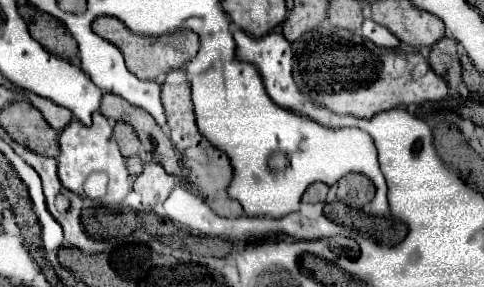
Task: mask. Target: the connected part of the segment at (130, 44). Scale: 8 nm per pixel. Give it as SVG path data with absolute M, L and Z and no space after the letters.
M98 17L92 21L92 31L96 35L100 35L102 39L110 41L112 45L120 47L120 51L124 53L124 59L126 59L126 67L138 79L160 81L168 71L184 67L198 53L198 35L194 31L188 31L188 29L182 29L182 35L172 33L172 35L162 35L162 37L142 37L142 35L136 35L130 29L126 29L114 17Z

